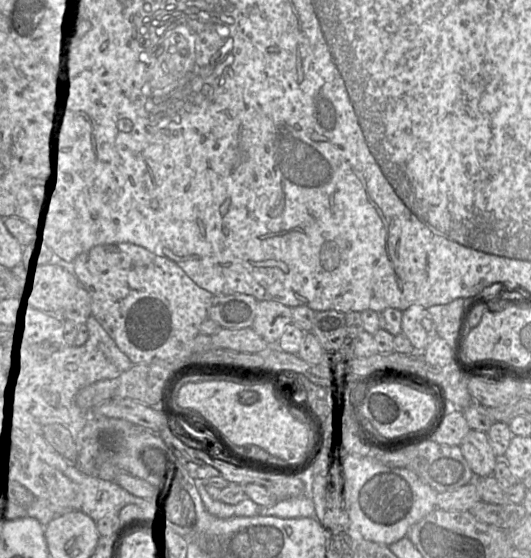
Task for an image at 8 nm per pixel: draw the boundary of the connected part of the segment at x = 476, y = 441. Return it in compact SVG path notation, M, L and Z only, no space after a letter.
M471 430L460 447L475 477L493 474L497 455L489 443L487 432Z

